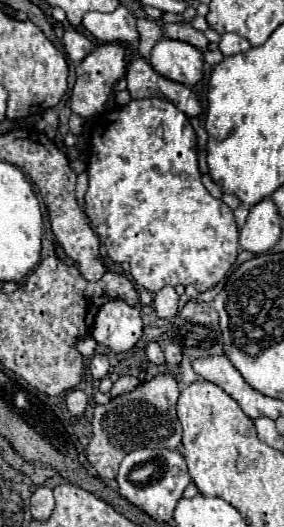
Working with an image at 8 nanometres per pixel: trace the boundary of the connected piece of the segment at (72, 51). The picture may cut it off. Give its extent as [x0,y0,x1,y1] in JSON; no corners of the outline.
[63,29,93,63]

